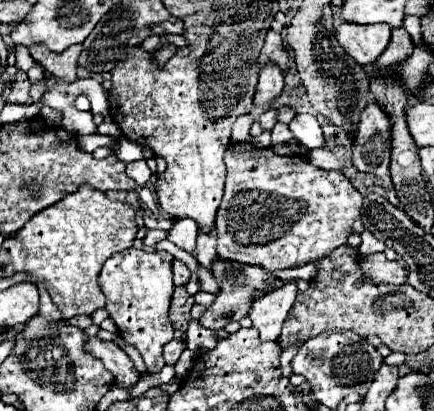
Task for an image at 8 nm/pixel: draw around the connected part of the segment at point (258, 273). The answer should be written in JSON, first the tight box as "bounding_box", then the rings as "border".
{"bounding_box":[200,261,276,331],"border":[[[218,261],[214,263],[214,271],[212,275],[216,277],[216,281],[222,285],[222,291],[216,295],[216,301],[212,307],[206,309],[206,313],[202,315],[200,323],[212,331],[220,331],[224,329],[230,321],[240,321],[242,317],[248,315],[248,309],[252,305],[250,295],[254,289],[268,289],[276,279],[268,279],[270,271],[262,271],[262,267],[250,267],[250,265],[242,265],[242,263],[224,263]]]}

